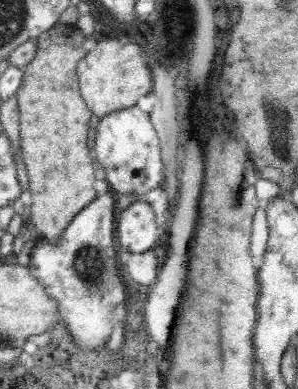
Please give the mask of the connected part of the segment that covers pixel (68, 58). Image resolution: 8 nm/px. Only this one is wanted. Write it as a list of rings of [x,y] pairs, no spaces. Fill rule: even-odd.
[[[57,23],[48,31],[42,32],[36,38],[37,54],[23,68],[23,81],[16,92],[22,158],[27,170],[28,189],[32,194],[28,224],[29,227],[37,230],[39,237],[45,238],[49,244],[57,244],[73,217],[81,212],[82,208],[93,202],[97,196],[93,189],[93,182],[96,180],[98,165],[91,157],[91,150],[87,146],[89,120],[93,113],[85,106],[76,71],[77,63],[86,55],[87,50],[83,48],[83,42],[86,39],[76,25]]]

